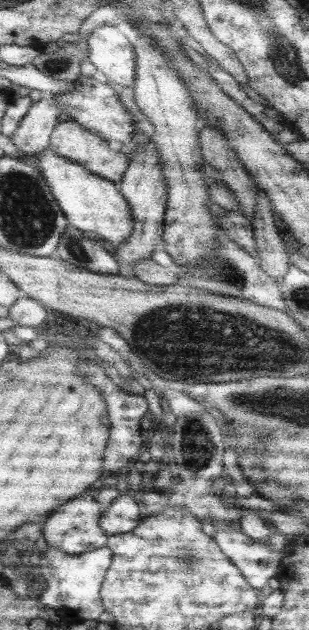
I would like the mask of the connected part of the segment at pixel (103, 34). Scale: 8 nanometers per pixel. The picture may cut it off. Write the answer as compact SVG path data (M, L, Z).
M102 24L87 36L87 57L96 66L98 77L109 84L118 94L127 88L130 90L135 82L136 57L132 45L118 26Z

